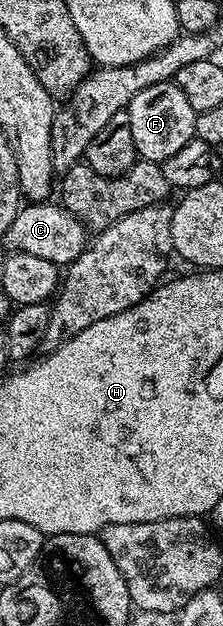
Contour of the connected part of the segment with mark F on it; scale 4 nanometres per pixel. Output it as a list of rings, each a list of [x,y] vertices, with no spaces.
[[[176,80],[155,83],[151,87],[143,87],[135,99],[131,99],[128,107],[131,119],[131,136],[135,138],[135,151],[142,161],[158,163],[171,159],[175,151],[187,147],[187,143],[197,136],[195,123],[197,113],[187,103],[183,91],[179,91]]]

